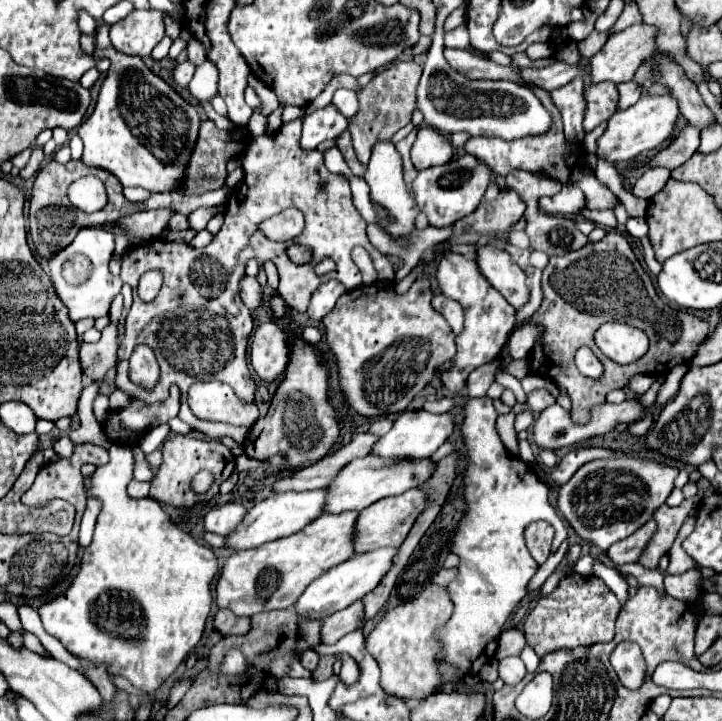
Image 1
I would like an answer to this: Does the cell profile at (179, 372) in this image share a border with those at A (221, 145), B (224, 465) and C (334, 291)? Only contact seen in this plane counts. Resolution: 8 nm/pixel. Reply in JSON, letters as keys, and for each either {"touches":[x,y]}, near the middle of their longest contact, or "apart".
{"A":{"touches":[247,147]},"B":{"touches":[206,437]},"C":{"touches":[321,284]}}

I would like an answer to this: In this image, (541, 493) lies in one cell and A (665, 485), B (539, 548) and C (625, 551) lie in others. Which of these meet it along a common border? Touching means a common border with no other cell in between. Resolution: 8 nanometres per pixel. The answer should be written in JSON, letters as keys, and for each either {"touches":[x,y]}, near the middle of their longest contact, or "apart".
{"A":{"touches":[559,513]},"B":{"touches":[525,539]},"C":"apart"}

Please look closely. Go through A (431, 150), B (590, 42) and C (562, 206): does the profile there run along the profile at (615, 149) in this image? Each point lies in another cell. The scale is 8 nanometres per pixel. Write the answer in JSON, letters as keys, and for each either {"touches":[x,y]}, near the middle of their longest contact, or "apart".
{"A":"apart","B":"apart","C":"apart"}

